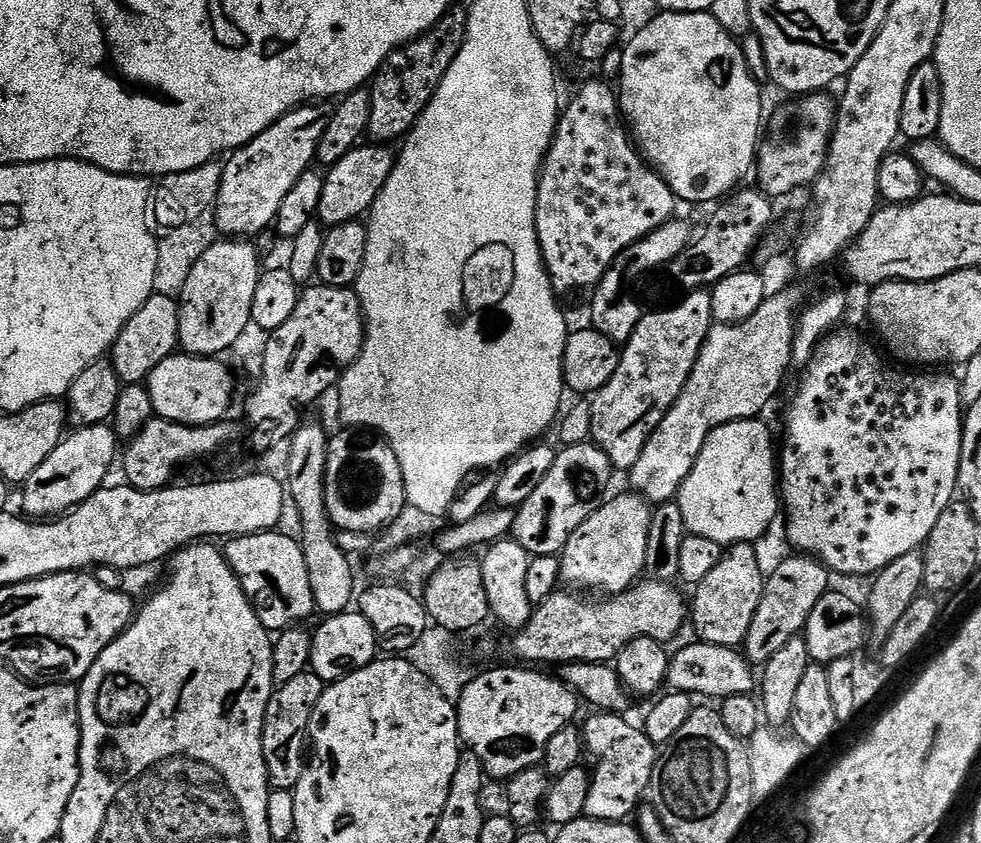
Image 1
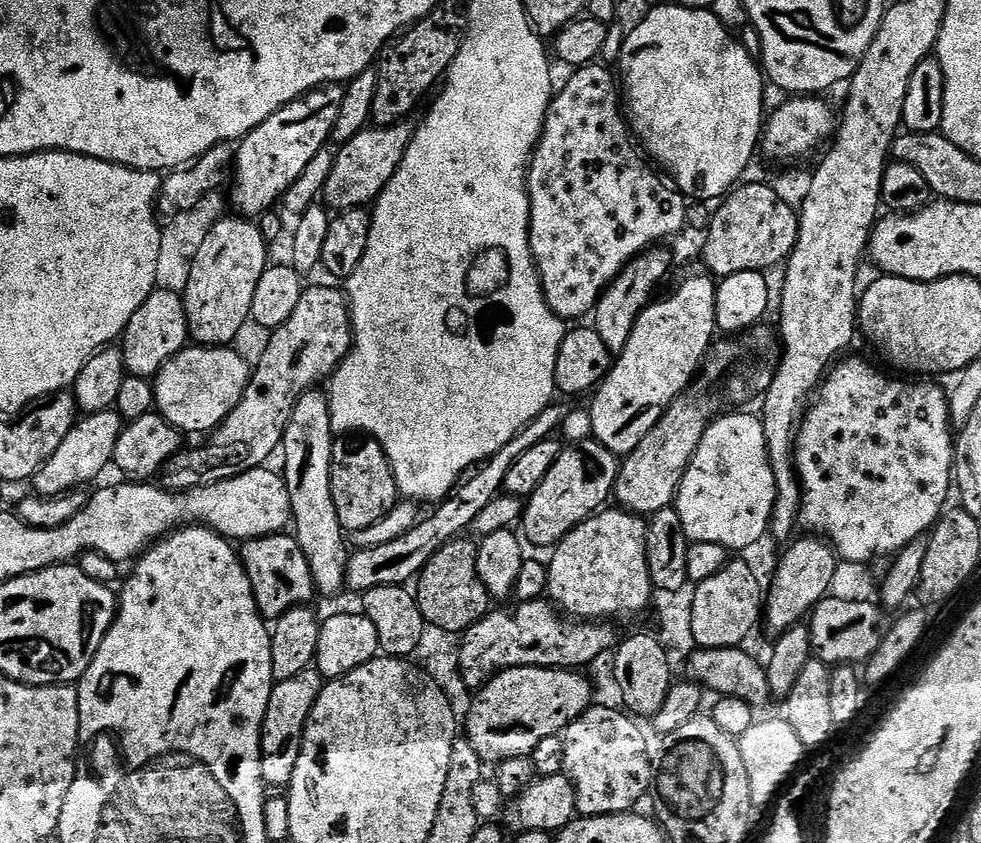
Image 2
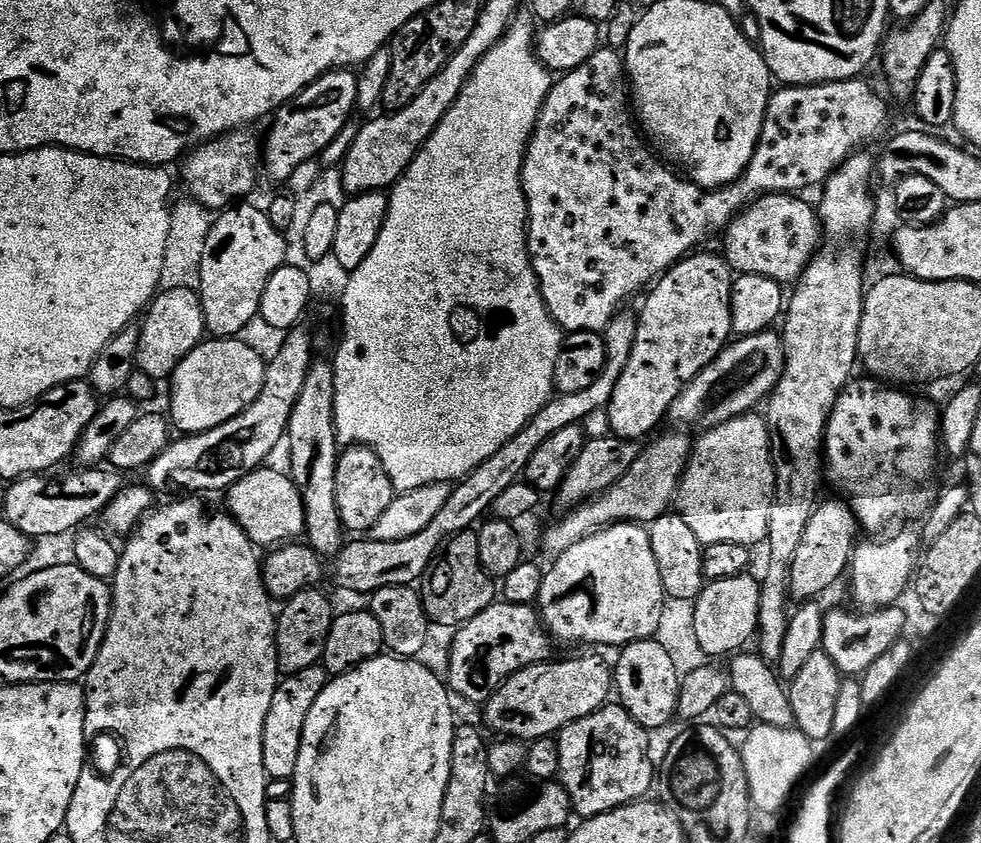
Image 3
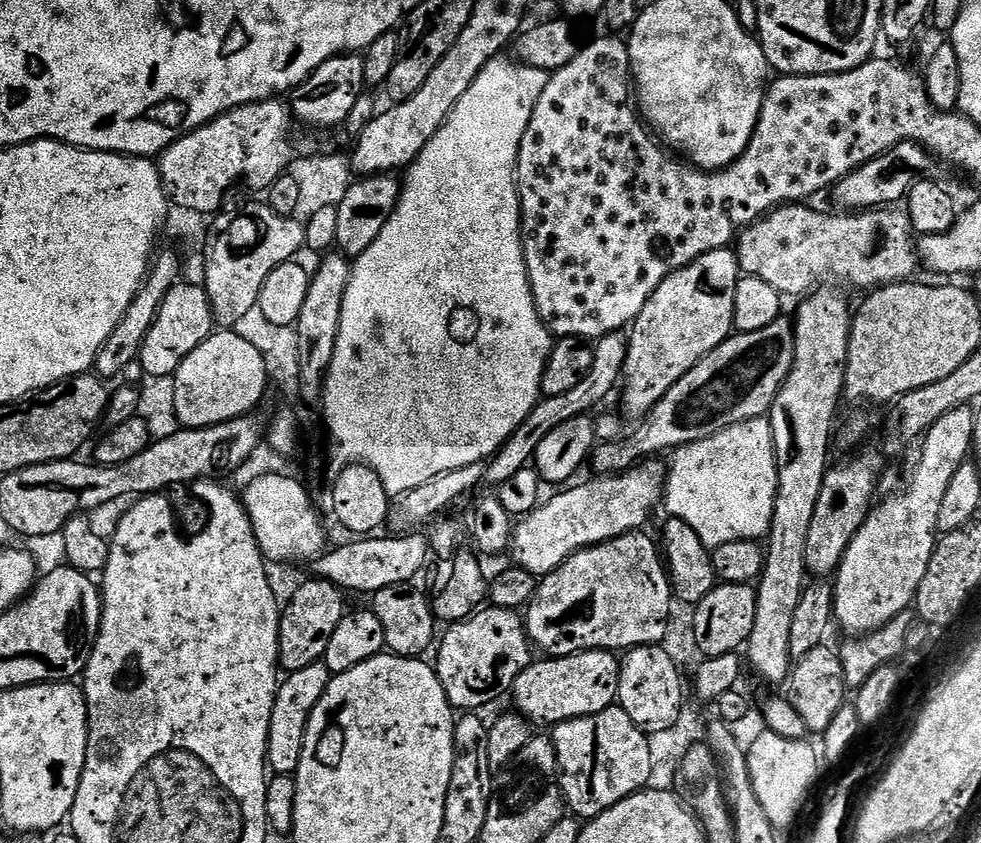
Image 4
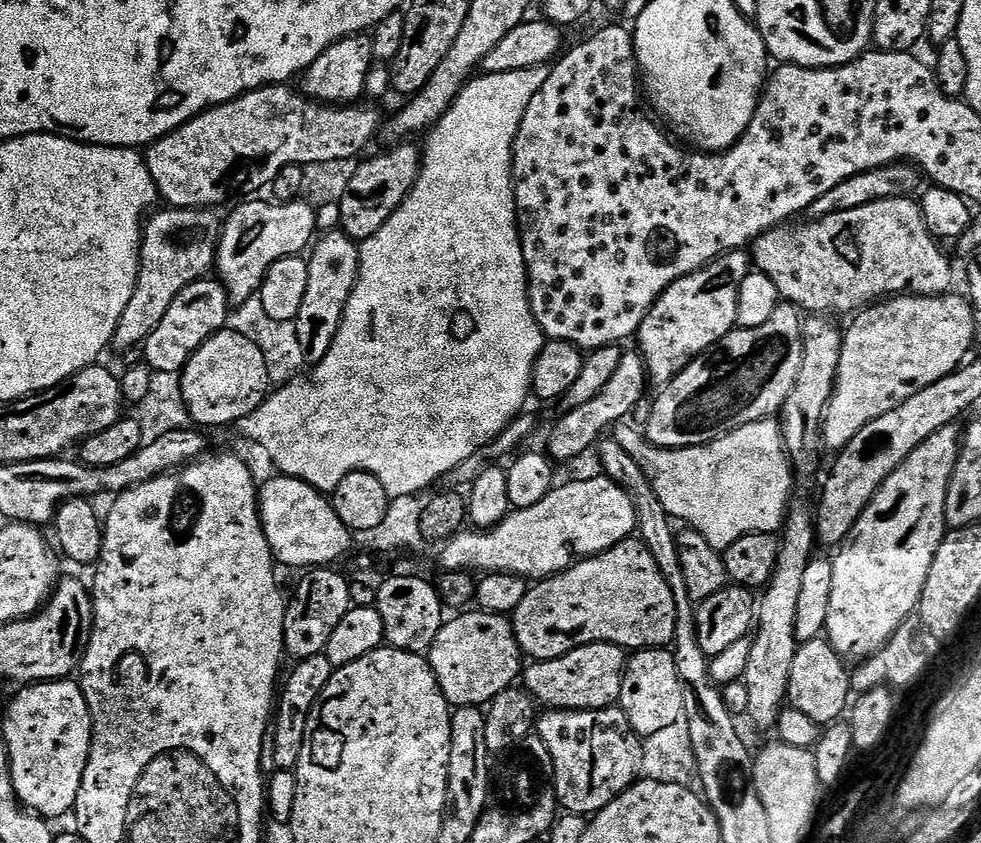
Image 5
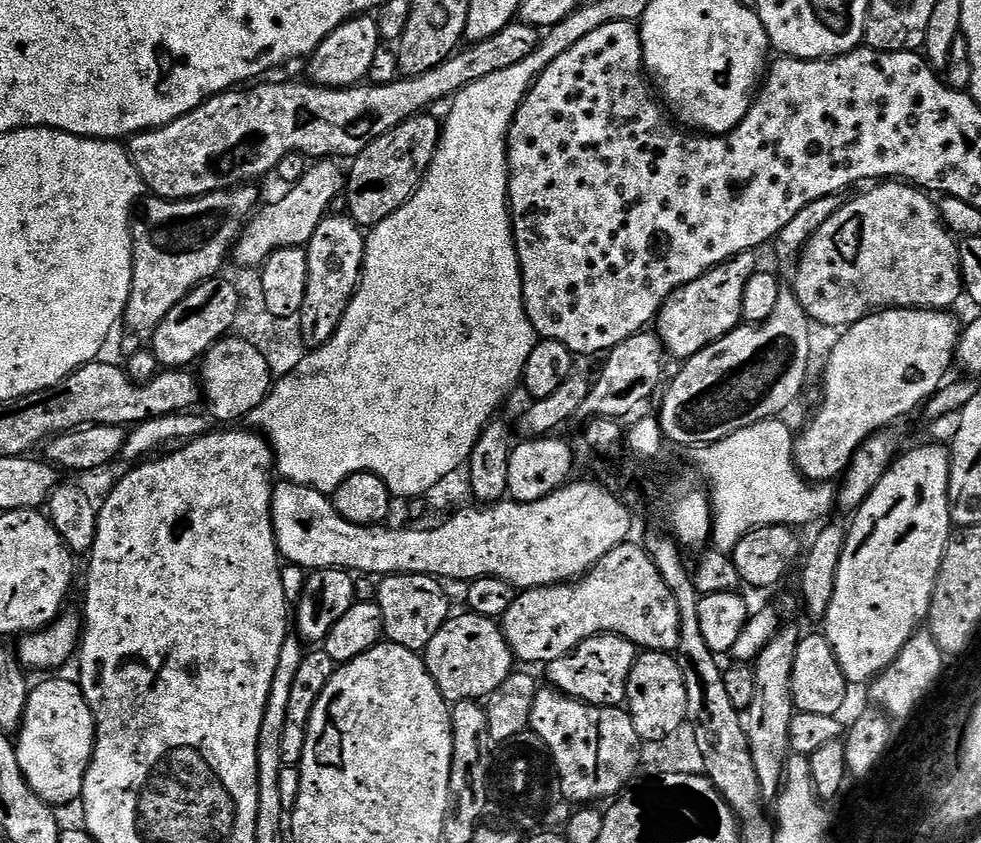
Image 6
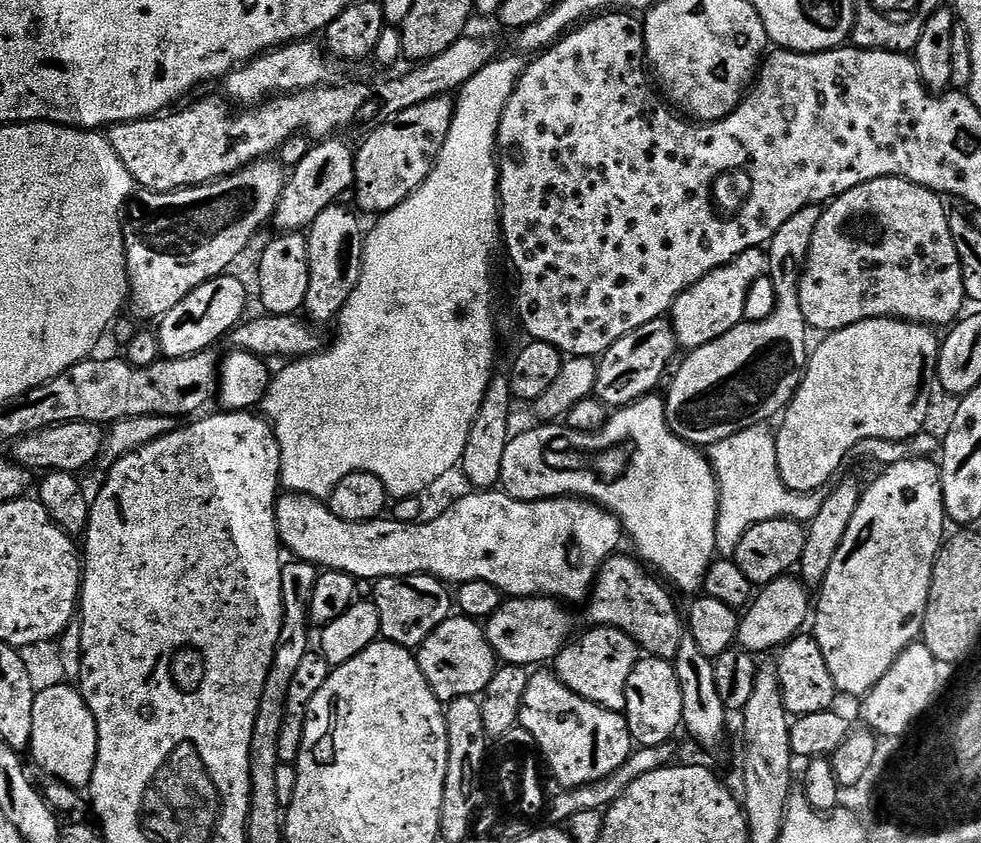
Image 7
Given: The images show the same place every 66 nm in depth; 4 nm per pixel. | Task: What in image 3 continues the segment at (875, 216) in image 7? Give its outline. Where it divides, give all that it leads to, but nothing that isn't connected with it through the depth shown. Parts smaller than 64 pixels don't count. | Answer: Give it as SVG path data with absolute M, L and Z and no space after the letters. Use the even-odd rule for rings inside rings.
M786 192L761 196L732 219L722 236L722 252L733 273L768 276L781 286L795 285L822 244L817 209L800 199L804 198Z

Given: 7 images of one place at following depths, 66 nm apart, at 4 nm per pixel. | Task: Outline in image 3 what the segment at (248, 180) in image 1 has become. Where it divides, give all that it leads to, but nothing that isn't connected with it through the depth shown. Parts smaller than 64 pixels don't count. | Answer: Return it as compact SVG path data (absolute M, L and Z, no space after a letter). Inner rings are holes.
M333 70L303 88L275 113L276 125L268 132L262 144L262 168L272 180L288 182L294 170L308 161L315 161L320 153L338 138L342 126L353 119L357 111L357 73L352 70Z

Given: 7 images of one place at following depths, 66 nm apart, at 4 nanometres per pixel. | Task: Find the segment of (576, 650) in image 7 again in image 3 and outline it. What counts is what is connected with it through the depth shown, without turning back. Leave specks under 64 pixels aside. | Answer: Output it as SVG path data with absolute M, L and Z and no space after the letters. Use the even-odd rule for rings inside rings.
M600 656L555 660L532 664L521 672L515 672L486 701L482 716L486 724L488 720L489 726L497 732L497 737L511 738L516 742L543 741L609 703L614 692L614 672L609 661L607 664Z

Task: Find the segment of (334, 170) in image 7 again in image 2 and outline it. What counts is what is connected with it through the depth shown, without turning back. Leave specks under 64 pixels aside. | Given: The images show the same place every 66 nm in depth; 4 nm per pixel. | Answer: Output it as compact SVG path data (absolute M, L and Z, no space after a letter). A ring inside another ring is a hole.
M223 218L214 226L209 238L203 242L201 250L193 260L189 285L182 293L189 337L200 346L228 346L235 341L242 326L251 321L254 290L258 290L262 274L270 267L270 244L264 240L259 223L248 218L235 219Z

